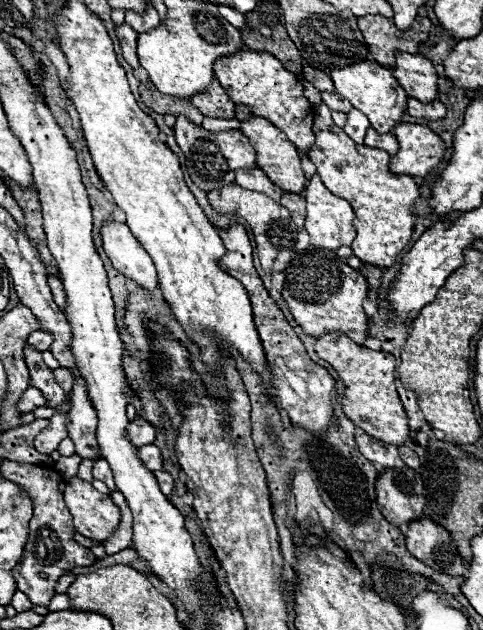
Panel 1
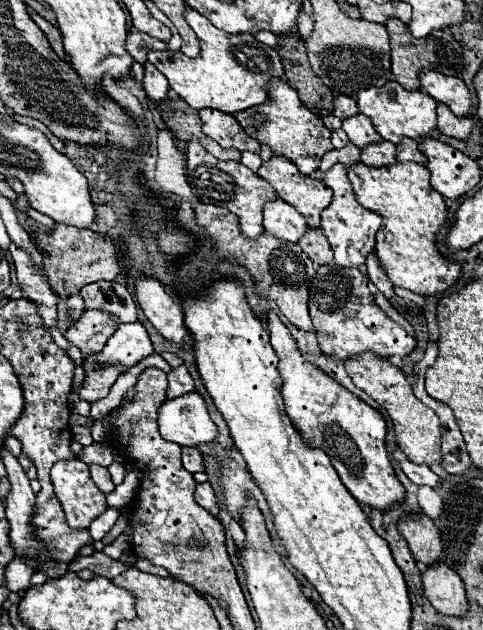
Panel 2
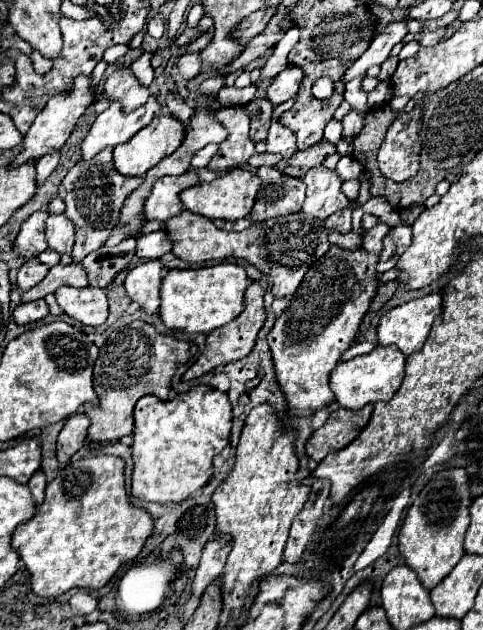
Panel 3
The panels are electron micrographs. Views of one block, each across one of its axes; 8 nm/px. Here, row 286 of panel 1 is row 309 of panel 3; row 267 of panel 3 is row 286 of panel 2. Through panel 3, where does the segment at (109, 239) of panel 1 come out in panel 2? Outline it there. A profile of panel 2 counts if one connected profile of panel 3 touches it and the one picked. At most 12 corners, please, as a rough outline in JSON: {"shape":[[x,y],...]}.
{"shape":[[154,278],[136,298],[158,334],[182,344],[190,332],[176,298]]}

